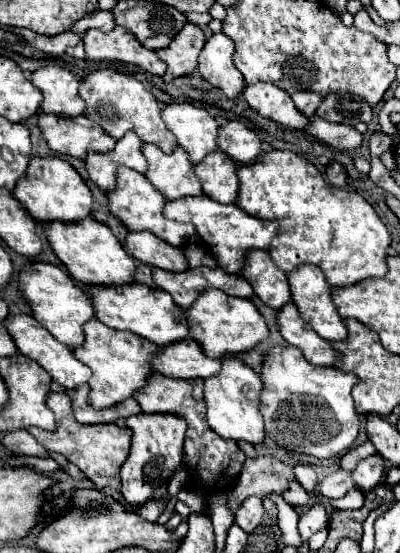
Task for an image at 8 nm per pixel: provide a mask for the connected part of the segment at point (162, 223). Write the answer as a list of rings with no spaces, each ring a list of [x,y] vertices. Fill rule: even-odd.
[[[120,168],[118,170],[118,184],[112,192],[108,192],[110,200],[110,212],[120,218],[128,230],[150,230],[158,238],[166,240],[172,246],[182,246],[188,238],[196,236],[196,228],[192,224],[182,224],[182,222],[172,222],[164,216],[164,204],[166,198],[146,180],[144,174],[138,174],[130,168]]]

